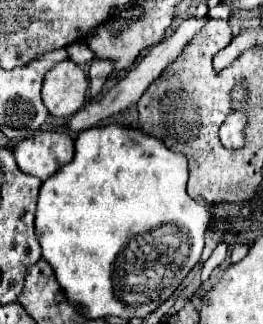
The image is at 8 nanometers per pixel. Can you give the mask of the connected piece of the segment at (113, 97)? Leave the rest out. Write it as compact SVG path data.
M204 16L204 18L188 18L188 20L184 20L178 28L176 28L176 32L174 34L170 34L170 36L166 36L160 44L156 44L156 46L152 46L150 48L150 52L122 78L122 80L118 80L116 82L116 86L102 98L102 100L98 100L98 102L92 102L92 104L86 104L82 110L78 110L78 114L74 114L74 118L70 120L70 128L72 130L76 130L76 132L80 132L80 130L86 130L86 128L92 128L92 126L96 126L100 120L104 120L104 118L108 118L108 116L112 116L112 114L118 114L118 112L122 112L122 110L126 110L126 108L130 108L132 104L136 104L138 100L140 100L140 96L148 90L148 86L162 74L162 70L168 66L168 64L172 64L182 52L184 52L184 48L194 40L194 36L206 26L210 22L210 18L208 16Z

